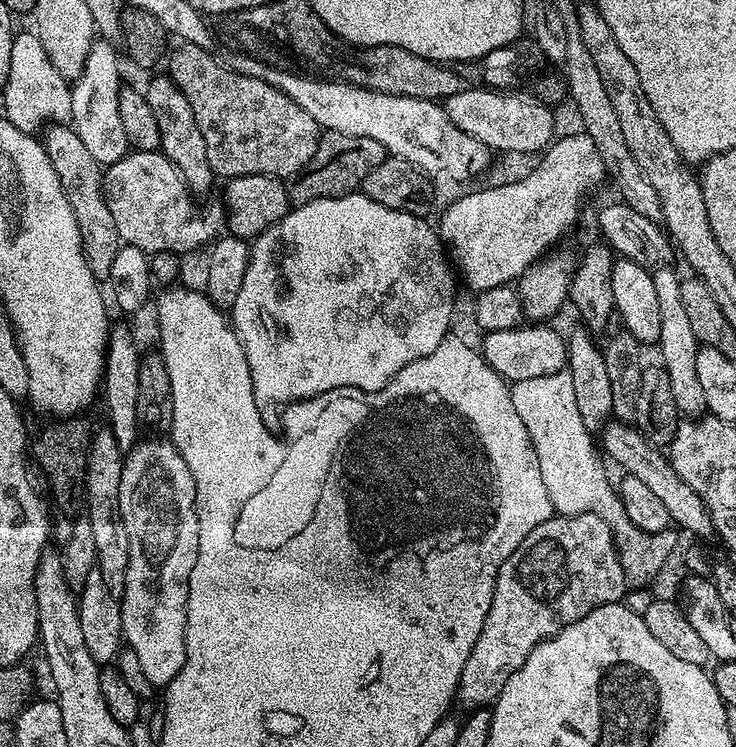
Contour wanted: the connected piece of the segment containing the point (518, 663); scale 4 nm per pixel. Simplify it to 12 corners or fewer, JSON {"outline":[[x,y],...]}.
{"outline":[[553,514],[498,570],[468,710],[629,588],[598,514]]}

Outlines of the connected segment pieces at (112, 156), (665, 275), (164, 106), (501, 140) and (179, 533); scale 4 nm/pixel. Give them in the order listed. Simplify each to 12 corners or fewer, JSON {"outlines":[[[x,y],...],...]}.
{"outlines":[[[97,39],[71,85],[71,127],[101,166],[130,151],[120,60]],[[672,266],[652,272],[659,363],[684,418],[705,415],[701,344]],[[171,76],[146,95],[162,133],[159,151],[193,193],[214,177],[198,118]],[[464,86],[445,114],[490,150],[536,152],[556,120],[531,92]],[[141,439],[118,486],[123,639],[167,686],[186,662],[196,478]]]}

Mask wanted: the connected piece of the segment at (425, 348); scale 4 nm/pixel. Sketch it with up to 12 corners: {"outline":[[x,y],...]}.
{"outline":[[363,191],[251,241],[261,409],[377,392],[449,335],[427,219]]}

